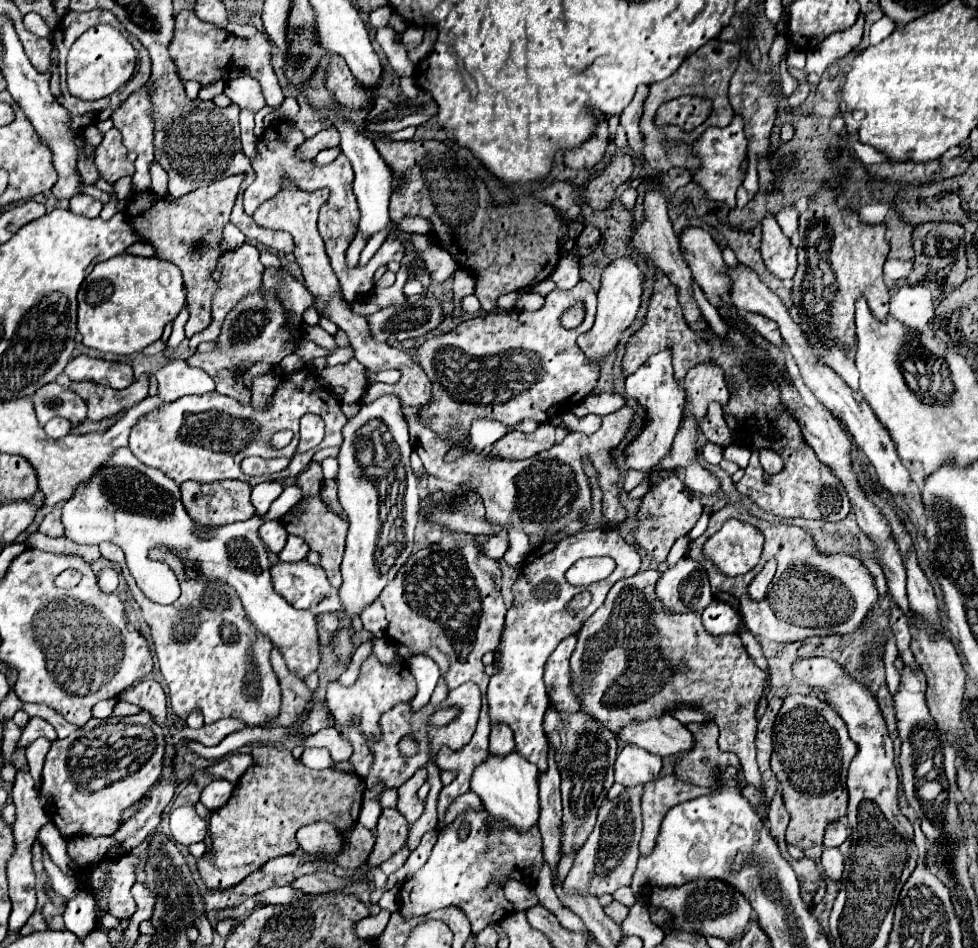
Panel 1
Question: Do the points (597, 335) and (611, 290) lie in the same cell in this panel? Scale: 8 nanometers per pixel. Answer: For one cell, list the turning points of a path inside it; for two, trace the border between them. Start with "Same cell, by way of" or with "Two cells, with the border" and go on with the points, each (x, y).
Same cell, by way of (603, 312)

